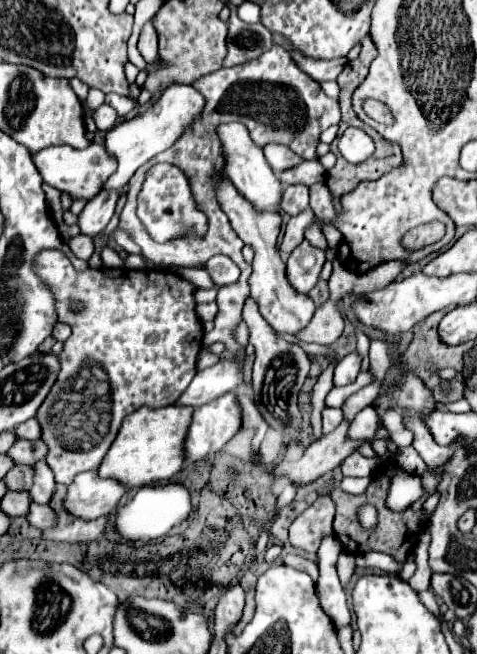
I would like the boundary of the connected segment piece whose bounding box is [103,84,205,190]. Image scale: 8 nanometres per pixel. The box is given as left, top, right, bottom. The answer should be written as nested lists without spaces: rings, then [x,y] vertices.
[[[173,84],[159,96],[159,100],[151,108],[147,108],[147,112],[137,114],[131,120],[123,120],[123,122],[115,124],[107,132],[105,148],[111,154],[115,154],[117,170],[111,174],[111,178],[105,182],[103,188],[121,190],[139,166],[149,162],[159,152],[171,148],[193,126],[193,122],[203,114],[203,108],[205,108],[205,98],[197,88],[185,86],[185,84]]]

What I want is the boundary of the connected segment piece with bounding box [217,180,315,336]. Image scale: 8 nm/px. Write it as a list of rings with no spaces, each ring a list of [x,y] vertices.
[[[223,180],[219,184],[217,190],[217,198],[223,206],[223,210],[227,212],[231,226],[235,228],[237,236],[251,244],[255,250],[255,258],[251,262],[253,266],[253,274],[249,278],[251,282],[251,298],[255,298],[255,302],[259,304],[259,312],[263,314],[263,318],[279,332],[279,334],[291,334],[295,336],[299,330],[303,330],[315,312],[315,302],[307,296],[297,292],[289,278],[287,278],[287,266],[285,262],[279,258],[277,252],[277,236],[279,236],[279,226],[281,226],[281,216],[279,214],[259,214],[255,210],[251,210],[249,202],[243,202],[243,198],[239,198],[239,192],[235,190],[235,186],[231,186],[229,180]]]

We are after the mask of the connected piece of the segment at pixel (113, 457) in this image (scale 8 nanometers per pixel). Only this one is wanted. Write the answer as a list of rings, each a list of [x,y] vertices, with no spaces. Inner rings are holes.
[[[165,406],[165,408],[139,408],[135,414],[129,414],[121,430],[103,458],[105,462],[99,466],[99,474],[107,478],[117,478],[119,482],[125,482],[131,488],[141,488],[145,484],[155,484],[163,480],[171,480],[177,472],[183,470],[187,464],[187,454],[185,454],[185,438],[191,426],[193,418],[191,406]]]

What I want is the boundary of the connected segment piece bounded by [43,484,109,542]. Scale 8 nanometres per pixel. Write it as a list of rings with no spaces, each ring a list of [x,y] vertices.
[[[57,484],[55,498],[51,498],[51,508],[57,510],[57,514],[59,514],[59,526],[55,526],[55,530],[45,530],[43,538],[57,540],[57,542],[91,542],[91,540],[101,538],[105,534],[109,516],[95,518],[95,520],[75,518],[73,514],[69,514],[63,508],[65,494],[67,494],[67,490]]]

